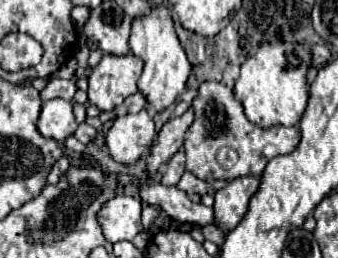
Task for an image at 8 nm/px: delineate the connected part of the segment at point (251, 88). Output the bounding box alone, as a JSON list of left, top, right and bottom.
[234,41,310,127]

